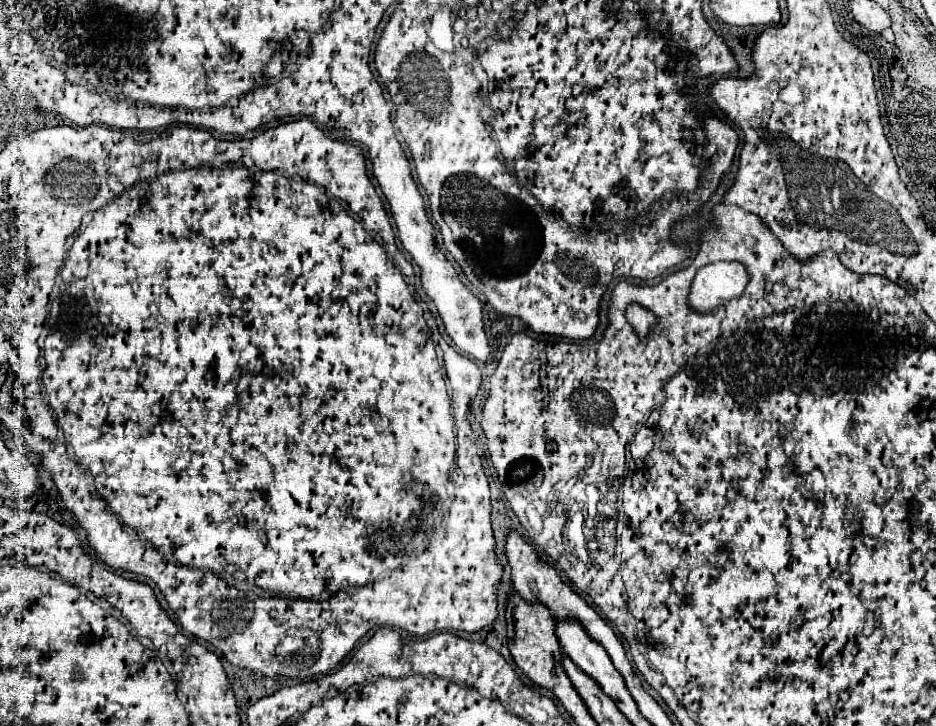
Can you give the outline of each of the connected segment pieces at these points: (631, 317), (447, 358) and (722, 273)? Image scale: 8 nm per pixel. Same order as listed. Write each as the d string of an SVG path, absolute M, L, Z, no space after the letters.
M630 305L626 311L626 319L632 323L632 327L636 329L640 339L644 339L648 335L650 327L654 325L654 315L640 305Z
M438 329L434 331L434 337L436 337L436 345L444 353L444 369L446 369L446 379L450 383L452 395L476 395L481 384L481 373L480 369L476 367L476 363L470 361L468 357L462 357L460 353L456 353L438 335Z
M712 263L696 273L690 289L690 305L696 311L710 311L728 299L740 297L748 283L748 273L740 263Z

